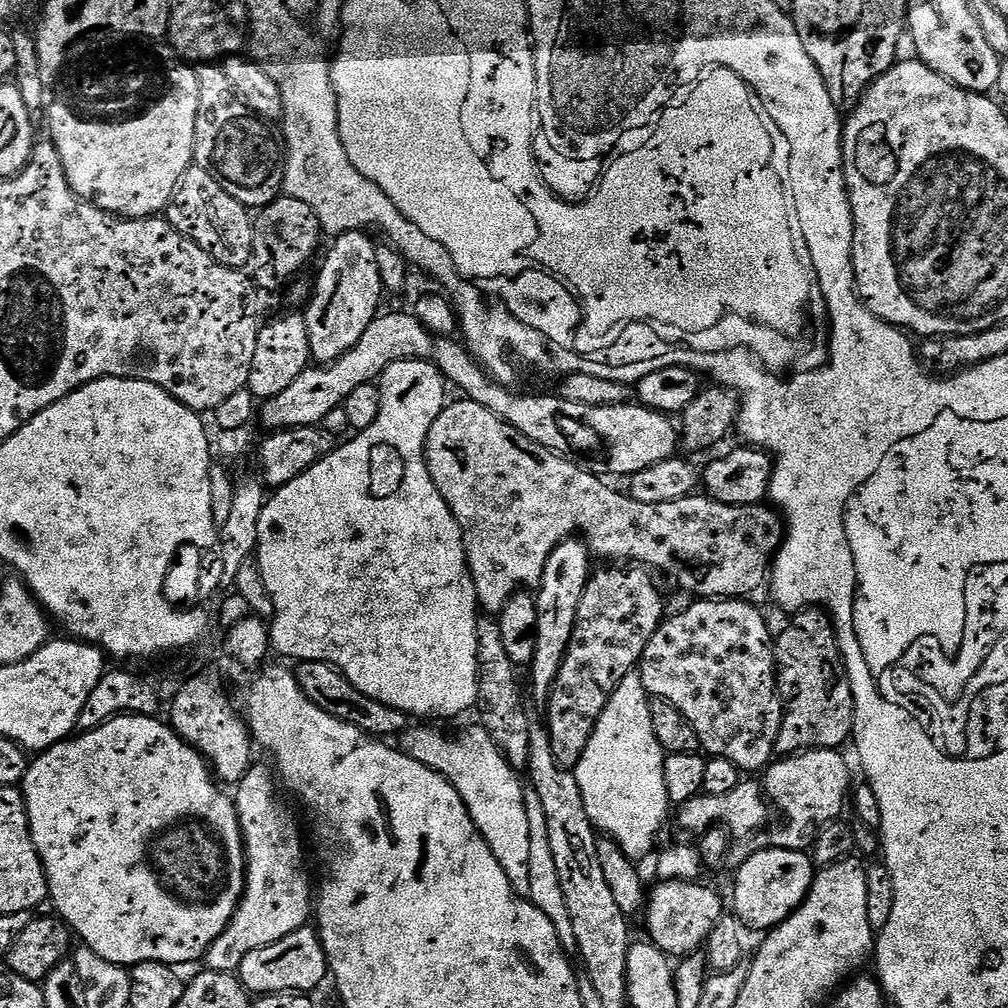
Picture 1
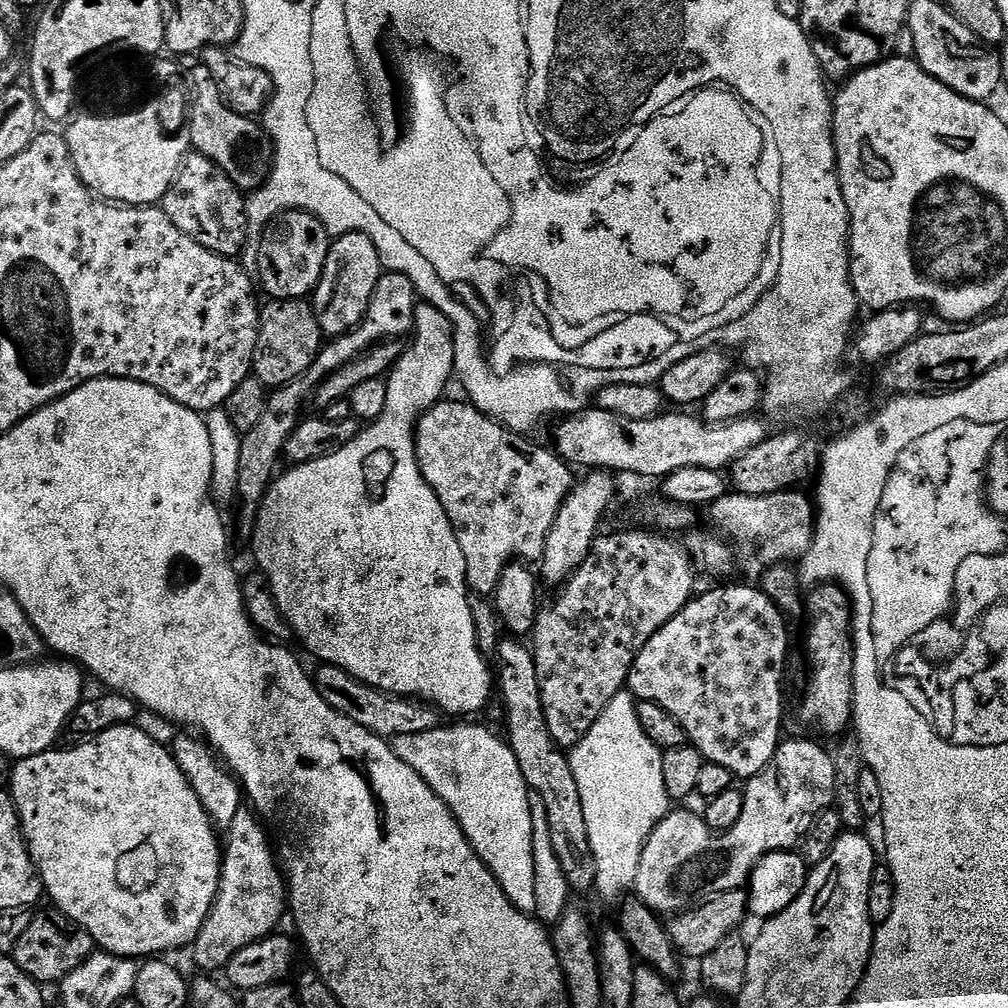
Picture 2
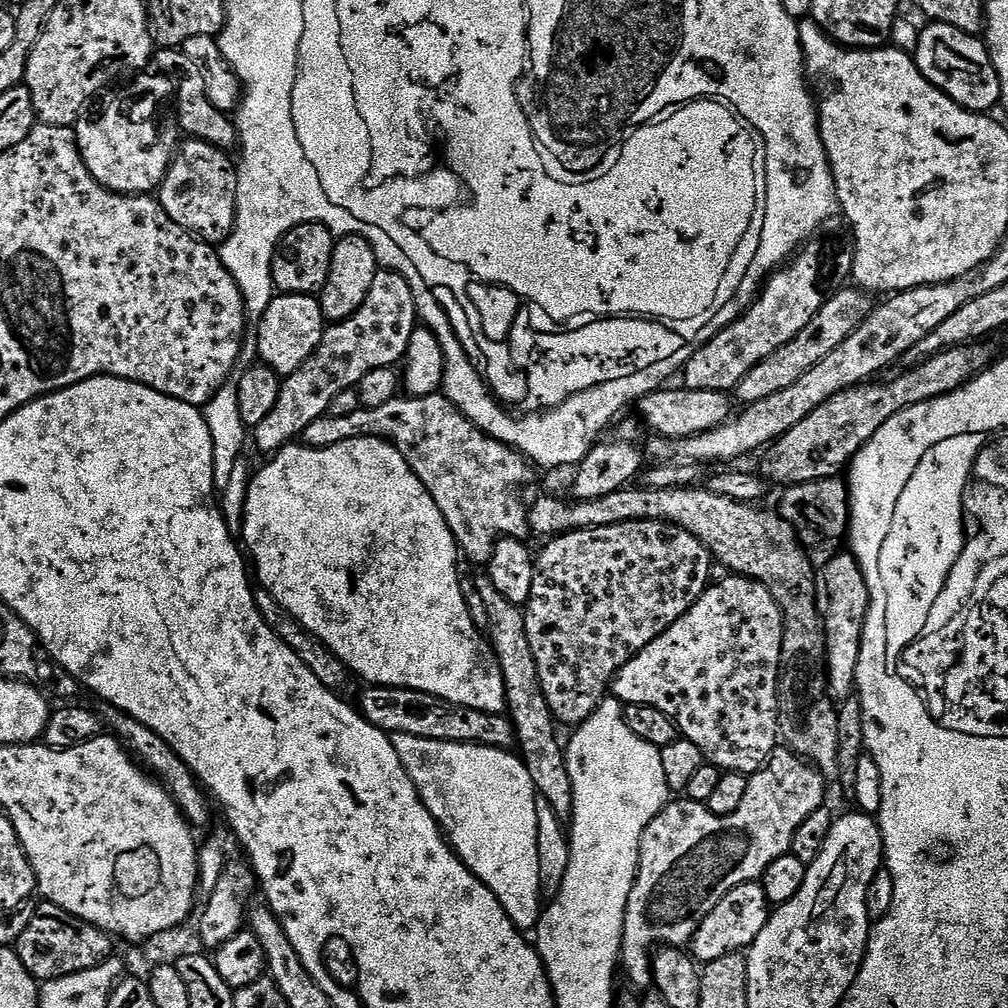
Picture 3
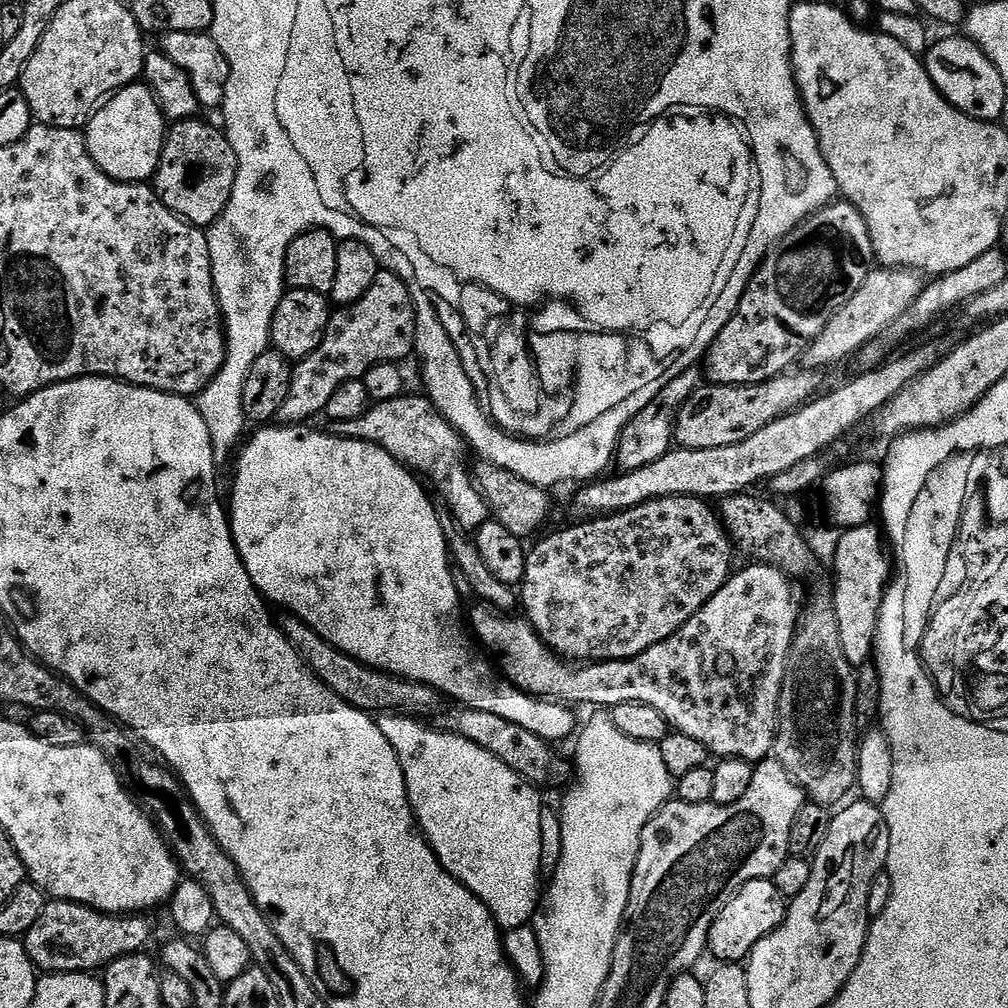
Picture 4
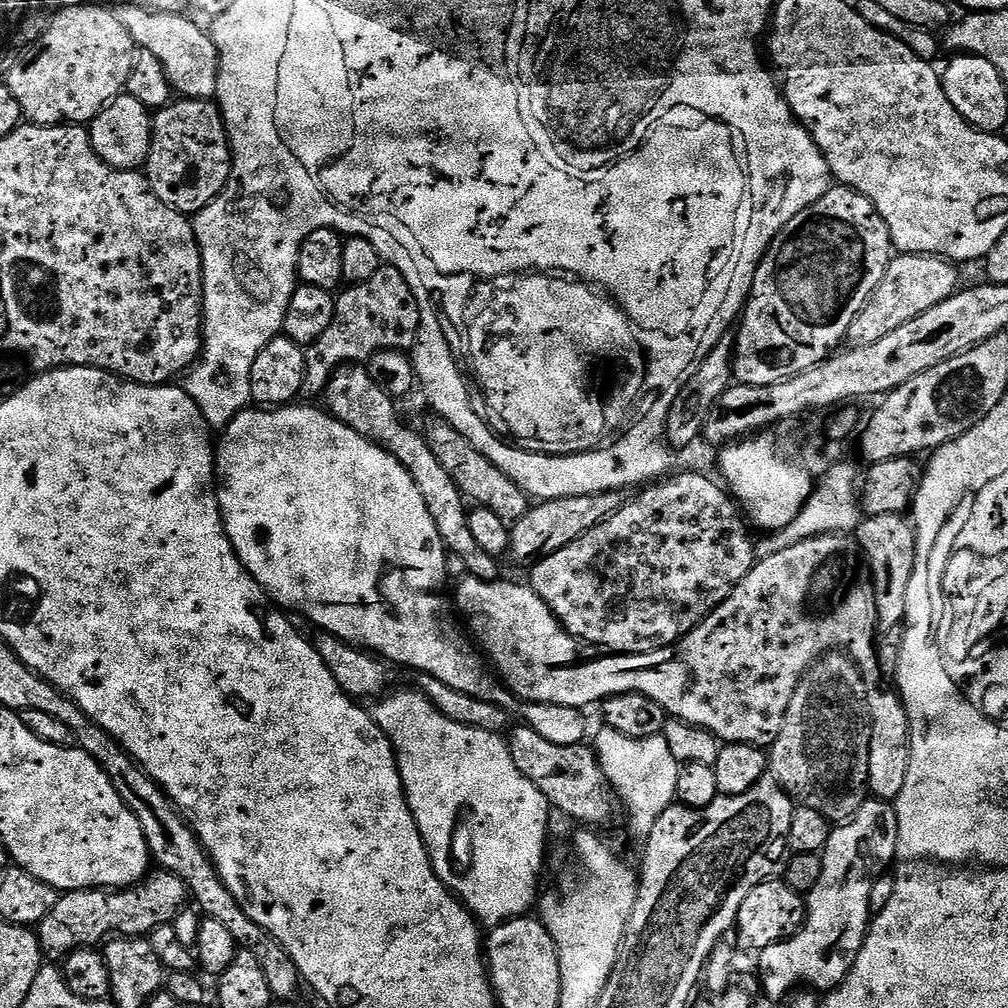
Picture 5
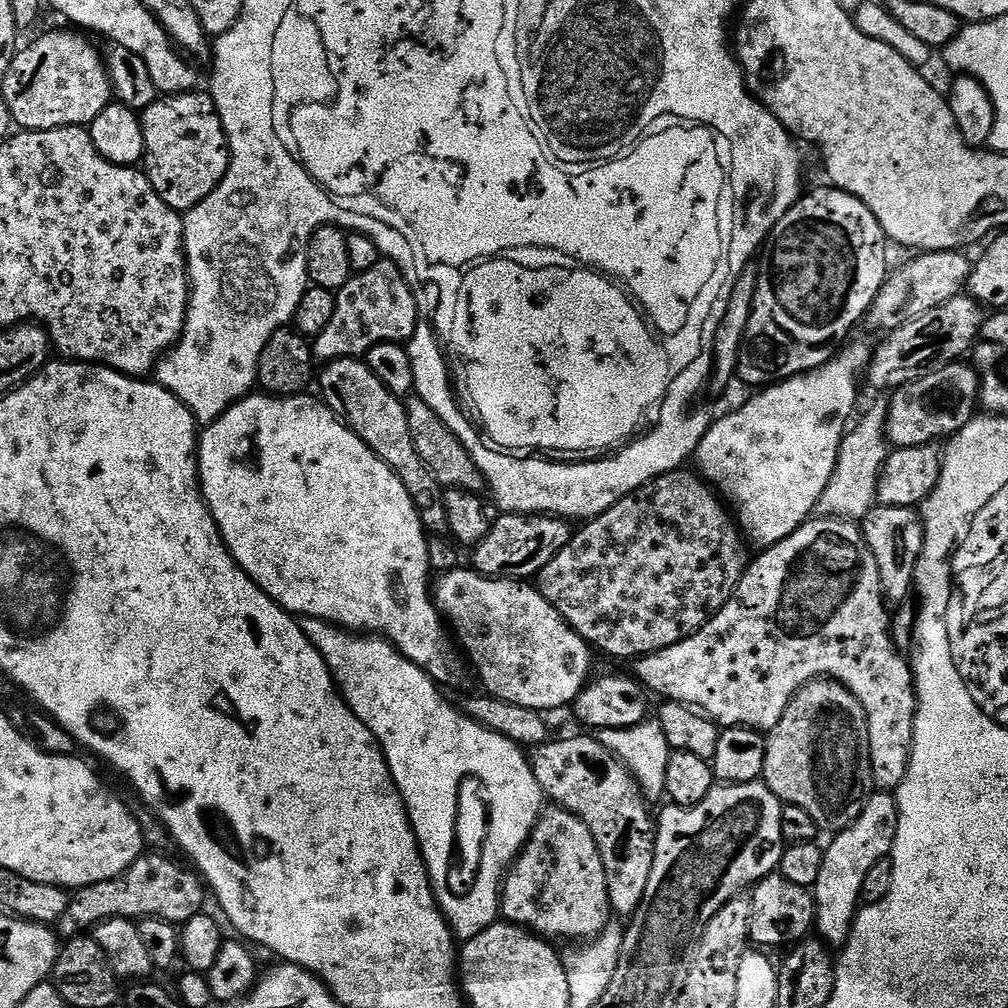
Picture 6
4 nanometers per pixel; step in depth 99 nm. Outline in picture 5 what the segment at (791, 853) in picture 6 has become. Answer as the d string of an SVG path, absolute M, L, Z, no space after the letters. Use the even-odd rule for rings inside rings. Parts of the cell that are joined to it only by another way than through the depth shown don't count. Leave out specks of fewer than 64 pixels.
M869 798L849 820L837 823L833 827L821 856L795 854L789 859L782 879L795 892L807 894L806 911L804 924L789 940L784 940L781 944L772 944L759 953L760 984L770 999L783 1001L789 993L801 986L820 994L827 994L844 981L846 974L850 974L862 950L864 939L868 936L868 925L873 915L870 890L874 890L876 879L893 867L897 842L898 818L895 807L887 800Z

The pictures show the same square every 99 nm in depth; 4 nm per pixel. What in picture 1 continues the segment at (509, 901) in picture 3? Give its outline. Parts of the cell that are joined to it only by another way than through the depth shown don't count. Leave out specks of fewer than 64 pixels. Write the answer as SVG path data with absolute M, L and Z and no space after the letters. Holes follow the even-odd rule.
M473 726L457 736L439 732L439 727L409 727L399 737L398 747L410 758L422 762L430 770L445 776L458 790L474 826L486 838L494 858L506 870L517 896L527 897L530 890L530 822L526 822L525 785L520 785L517 769L511 768L497 744L485 728Z

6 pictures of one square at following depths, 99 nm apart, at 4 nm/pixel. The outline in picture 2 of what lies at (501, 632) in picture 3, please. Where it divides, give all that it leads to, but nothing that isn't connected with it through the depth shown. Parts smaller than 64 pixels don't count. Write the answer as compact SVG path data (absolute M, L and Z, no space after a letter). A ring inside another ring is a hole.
M504 638L496 648L494 657L494 674L498 679L498 694L504 698L504 714L508 718L508 736L506 743L512 749L514 758L518 758L518 766L522 770L522 778L527 782L534 794L542 797L546 805L546 820L550 822L550 840L554 842L554 852L562 862L562 870L566 870L569 889L573 893L595 889L596 859L590 850L590 834L586 834L586 814L582 814L582 794L578 794L578 782L574 782L572 761L550 738L550 726L546 726L546 714L542 710L542 694L538 690L538 670L536 659L532 656L531 647L524 648L519 639Z

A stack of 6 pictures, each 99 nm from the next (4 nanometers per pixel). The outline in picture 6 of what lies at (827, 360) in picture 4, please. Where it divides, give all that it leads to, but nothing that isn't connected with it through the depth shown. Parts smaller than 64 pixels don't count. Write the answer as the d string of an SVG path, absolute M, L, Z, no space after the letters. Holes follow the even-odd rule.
M960 250L926 252L913 255L916 257L906 261L901 268L893 267L868 310L866 324L872 328L884 328L885 333L895 332L907 320L926 314L926 310L934 310L934 306L942 306L942 302L950 302L950 298L961 295L965 291L973 265L973 261L967 260L964 255Z

